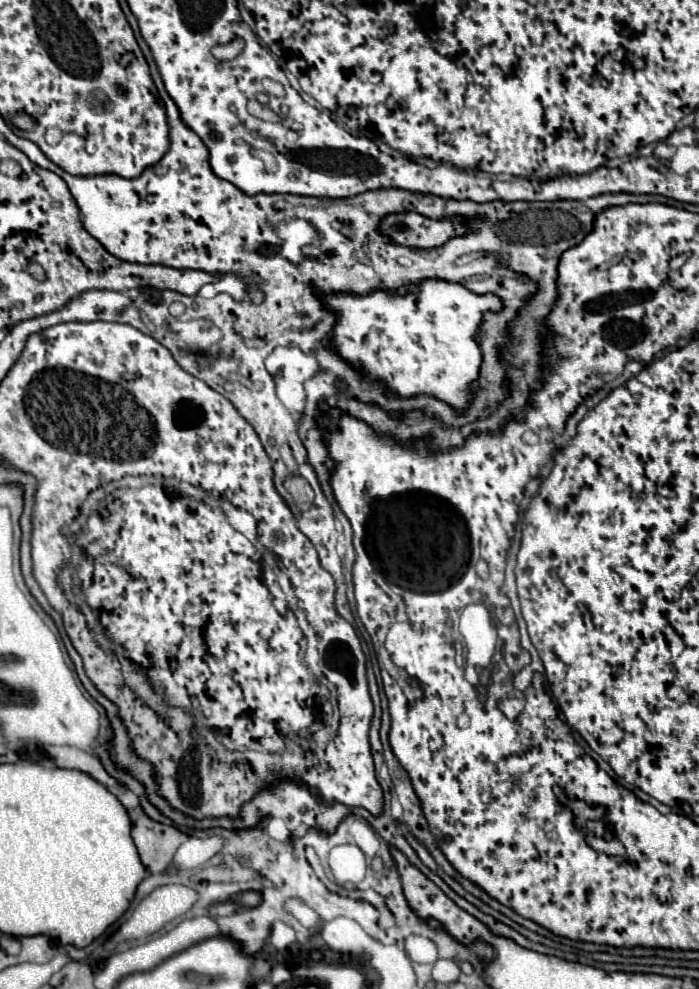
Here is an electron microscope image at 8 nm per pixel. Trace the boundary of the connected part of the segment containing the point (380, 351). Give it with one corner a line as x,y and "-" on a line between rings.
427,279
419,285
417,293
411,295
397,295
393,291
375,291
365,297
351,293
337,293
337,295
325,295
323,303
329,309
333,309
339,317
333,329
331,345
355,369
361,371
367,369
369,377
381,379
389,387
389,391
399,397
429,393
457,409
465,409
469,405
473,397
471,381
477,379
481,365
481,351
475,339
481,315
485,311
499,311
501,299
497,299
495,295
475,295
461,283

